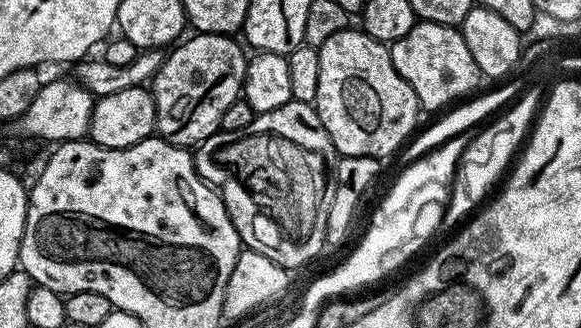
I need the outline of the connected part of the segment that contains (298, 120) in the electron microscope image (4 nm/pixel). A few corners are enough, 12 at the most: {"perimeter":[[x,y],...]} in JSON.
{"perimeter":[[289,102],[199,142],[243,247],[287,270],[326,246],[336,151]]}

